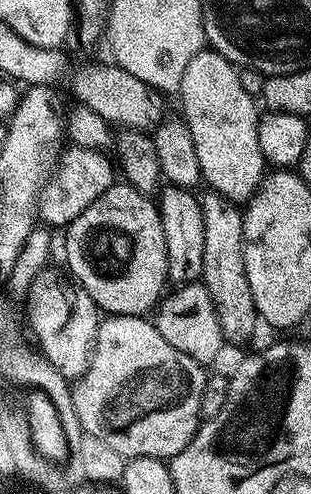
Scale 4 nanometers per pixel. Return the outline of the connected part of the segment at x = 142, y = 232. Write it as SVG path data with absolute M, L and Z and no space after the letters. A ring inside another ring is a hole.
M126 184L110 186L104 194L97 196L97 200L93 200L93 204L89 204L89 208L85 208L85 212L81 212L81 216L77 216L77 220L66 227L65 234L67 239L63 242L63 250L67 253L66 269L70 277L85 292L89 292L104 315L143 316L158 307L165 294L163 285L169 282L167 249L159 207L148 195Z

